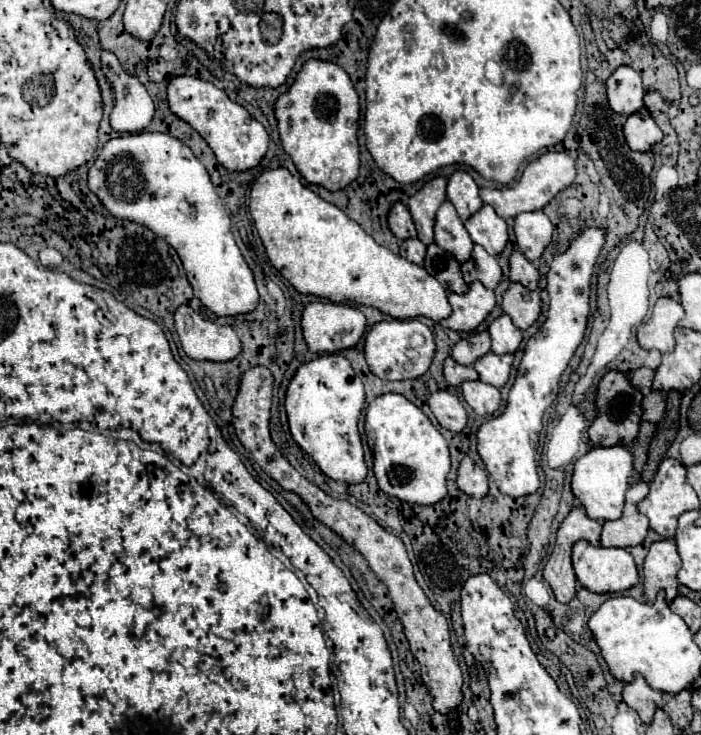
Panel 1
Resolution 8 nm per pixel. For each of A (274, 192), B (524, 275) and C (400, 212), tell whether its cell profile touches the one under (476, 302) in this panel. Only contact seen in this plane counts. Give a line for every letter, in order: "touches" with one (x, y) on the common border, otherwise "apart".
A: touches (450, 306)
B: apart
C: apart

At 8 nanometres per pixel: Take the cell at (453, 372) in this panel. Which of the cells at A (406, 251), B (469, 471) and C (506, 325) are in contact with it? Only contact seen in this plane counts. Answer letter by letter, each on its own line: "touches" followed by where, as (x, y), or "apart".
A: apart
B: apart
C: apart

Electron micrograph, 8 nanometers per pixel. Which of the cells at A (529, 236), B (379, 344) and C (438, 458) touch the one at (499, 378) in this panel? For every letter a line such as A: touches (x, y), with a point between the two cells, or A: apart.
A: apart
B: apart
C: apart

